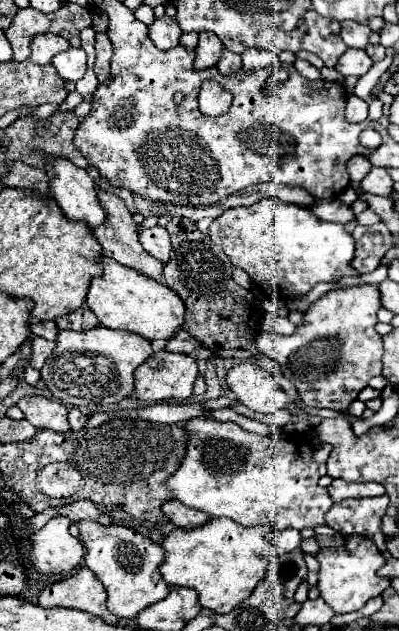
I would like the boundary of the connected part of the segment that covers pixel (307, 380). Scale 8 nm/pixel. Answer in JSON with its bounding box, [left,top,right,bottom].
[257,283,383,409]

